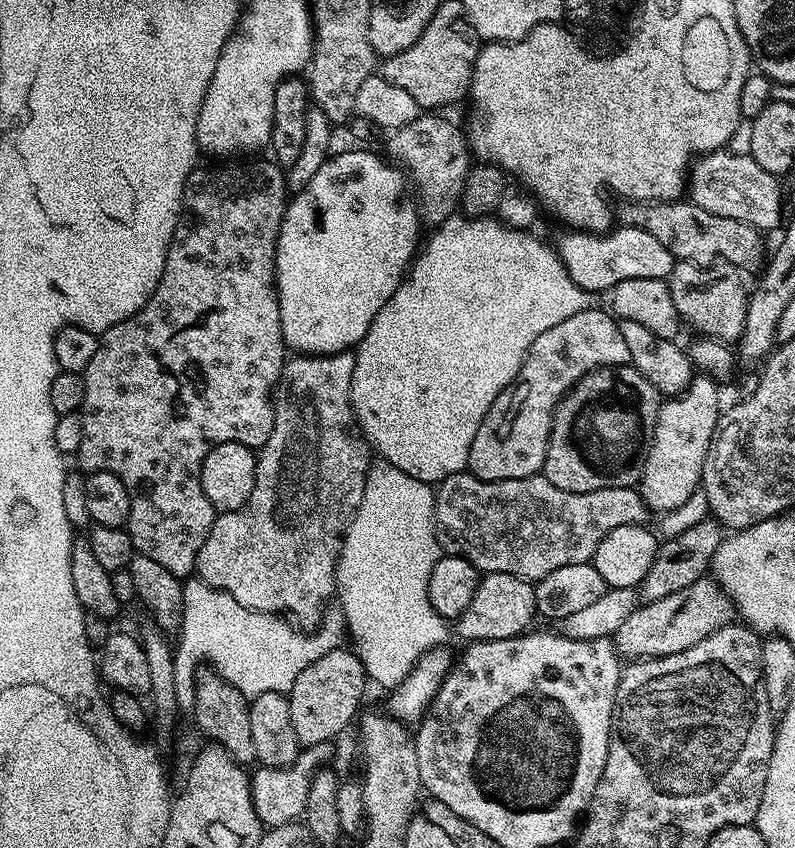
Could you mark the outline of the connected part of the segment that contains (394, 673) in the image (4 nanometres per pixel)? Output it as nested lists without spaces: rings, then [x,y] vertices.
[[[377,459],[368,465],[362,502],[358,502],[358,510],[352,515],[352,521],[344,532],[340,557],[336,563],[335,599],[340,600],[338,611],[344,616],[347,639],[362,662],[365,677],[371,683],[373,680],[381,684],[385,690],[397,688],[427,652],[449,643],[449,621],[440,616],[434,606],[430,606],[428,593],[430,572],[442,555],[436,540],[435,504],[433,485],[418,482],[418,478],[402,474],[398,466]]]

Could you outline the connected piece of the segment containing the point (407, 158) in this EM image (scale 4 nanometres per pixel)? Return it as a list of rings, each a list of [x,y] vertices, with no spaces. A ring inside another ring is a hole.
[[[421,114],[414,122],[395,129],[388,140],[387,155],[410,177],[411,187],[420,195],[419,215],[429,226],[446,222],[461,207],[464,183],[474,164],[465,133],[440,116]]]

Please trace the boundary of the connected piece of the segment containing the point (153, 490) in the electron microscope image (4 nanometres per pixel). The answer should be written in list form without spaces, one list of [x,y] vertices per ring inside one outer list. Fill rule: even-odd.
[[[248,158],[245,164],[224,162],[221,168],[193,168],[188,176],[184,190],[182,219],[179,228],[172,233],[170,250],[166,254],[166,266],[162,270],[160,285],[154,294],[142,306],[138,314],[134,314],[126,322],[118,322],[118,326],[108,328],[99,337],[100,348],[90,358],[90,366],[82,373],[86,386],[86,398],[82,402],[79,413],[82,418],[82,446],[78,453],[81,473],[109,472],[122,478],[122,486],[130,494],[130,518],[126,530],[132,535],[133,541],[152,540],[150,555],[170,570],[170,574],[179,578],[188,578],[195,573],[196,555],[206,542],[206,534],[210,534],[210,526],[218,515],[212,507],[210,498],[202,490],[200,471],[202,462],[214,446],[222,446],[222,442],[234,442],[246,445],[247,448],[259,450],[270,438],[270,430],[274,430],[273,392],[280,380],[286,363],[286,345],[282,334],[282,318],[280,317],[280,293],[276,290],[276,243],[280,233],[280,223],[284,217],[286,201],[290,193],[286,183],[286,172],[281,165],[268,160]]]

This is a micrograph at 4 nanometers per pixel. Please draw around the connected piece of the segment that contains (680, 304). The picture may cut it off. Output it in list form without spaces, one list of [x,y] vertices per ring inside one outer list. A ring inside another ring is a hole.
[[[676,260],[668,276],[670,298],[678,310],[681,321],[693,328],[701,337],[712,337],[721,342],[739,341],[746,326],[746,310],[749,293],[744,292],[741,269],[734,264],[713,262],[707,266],[692,264],[688,260]]]

